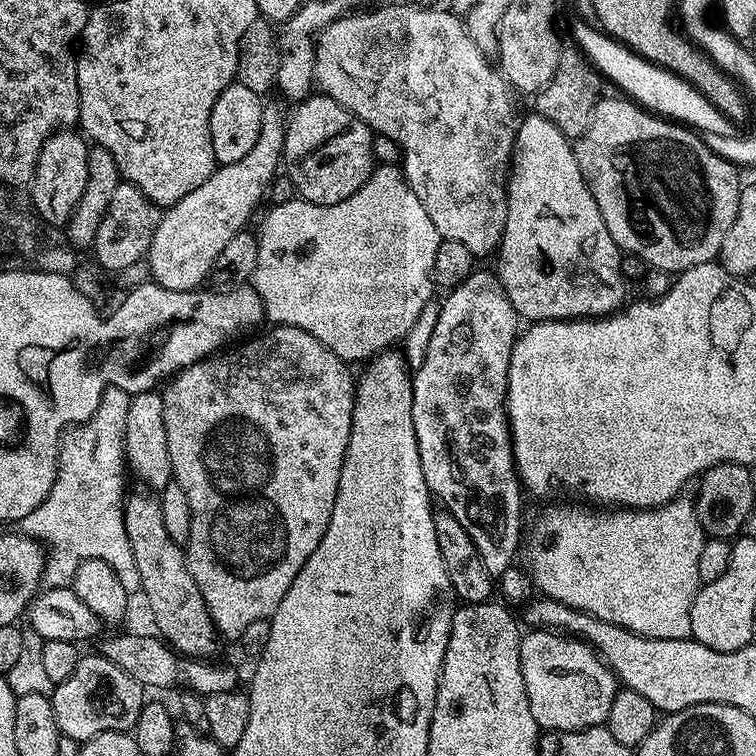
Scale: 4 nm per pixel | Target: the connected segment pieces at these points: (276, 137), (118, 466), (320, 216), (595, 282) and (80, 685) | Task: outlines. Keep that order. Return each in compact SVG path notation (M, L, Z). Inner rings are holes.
M265 103L262 114L262 130L258 130L258 142L250 149L246 158L238 158L238 162L221 164L216 171L198 186L198 190L190 190L186 198L182 198L176 204L172 204L161 215L158 222L158 230L154 230L154 238L150 242L150 250L146 257L148 275L151 283L159 284L166 290L178 290L179 292L191 292L199 289L204 279L213 275L212 267L218 262L218 254L226 250L230 238L234 234L245 231L249 227L248 219L252 211L265 199L266 193L282 168L284 155L284 129L286 127L286 112L283 112L276 104Z
M107 388L98 402L98 410L85 424L77 424L65 431L60 441L60 456L56 460L56 481L46 494L40 506L30 510L22 521L23 535L32 540L39 540L46 549L43 583L49 588L67 588L71 585L74 574L83 560L101 560L118 574L118 582L130 594L140 592L138 565L134 562L134 550L130 550L130 538L126 538L124 521L124 431L126 430L126 410L130 410L129 393L117 388Z
M380 164L373 167L367 182L354 194L350 194L337 204L311 204L309 200L295 198L281 205L271 205L268 210L268 217L265 218L264 225L258 228L260 249L258 250L256 271L252 274L251 283L256 289L256 293L262 298L265 317L269 321L272 320L273 325L306 330L306 334L318 338L318 342L322 342L334 354L338 354L340 360L345 362L353 362L352 360L367 362L380 352L391 349L404 340L407 332L414 326L414 322L422 313L424 306L432 300L434 257L442 239L437 234L434 222L426 214L426 206L422 206L422 202L418 202L418 194L414 194L414 190L410 190L410 186L404 181L403 171L397 165Z
M531 115L519 121L512 147L506 226L498 249L499 280L518 316L528 322L610 316L625 303L626 281L620 269L620 247L610 238L610 230L606 230L606 222L602 222L602 210L598 210L598 202L594 194L590 194L586 178L582 178L573 141L564 136L550 118Z
M84 654L78 666L74 666L74 674L70 674L66 682L55 685L50 699L54 706L54 718L58 718L61 737L83 742L98 734L135 729L138 714L146 703L146 689L130 678L122 666L114 666L114 662L105 656Z

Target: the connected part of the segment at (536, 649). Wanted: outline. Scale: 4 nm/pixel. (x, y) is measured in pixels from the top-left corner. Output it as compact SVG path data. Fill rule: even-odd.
M547 628L528 630L520 638L520 661L522 662L522 678L526 682L526 698L530 698L530 714L534 714L534 722L541 730L549 732L573 732L574 730L582 730L583 728L599 728L607 721L612 699L616 697L618 691L618 681L612 669L597 656L591 644L577 637L562 632L554 632Z

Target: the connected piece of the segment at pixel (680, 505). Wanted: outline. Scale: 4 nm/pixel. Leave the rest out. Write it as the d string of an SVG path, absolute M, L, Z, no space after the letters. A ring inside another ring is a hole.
M677 498L671 504L664 504L661 508L617 508L615 510L593 510L591 507L584 506L568 524L572 528L564 528L568 532L568 544L560 540L560 552L552 552L552 556L546 556L543 553L543 547L535 546L528 552L527 571L530 573L533 585L540 588L545 597L549 600L557 600L571 608L577 608L583 612L588 612L594 618L602 618L611 624L622 626L627 632L635 632L637 636L650 638L666 638L667 640L686 640L692 635L690 626L690 606L694 602L696 593L700 591L702 585L698 578L698 558L702 554L702 546L706 539L704 528L698 522L696 505L691 499Z

